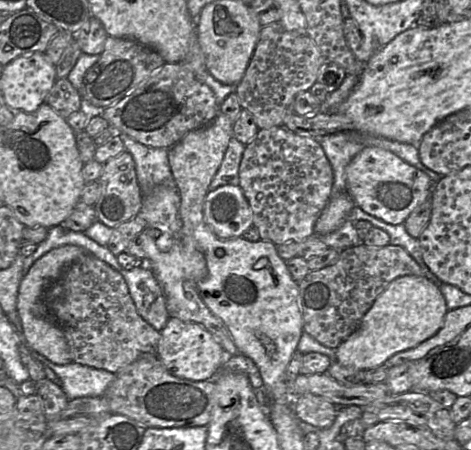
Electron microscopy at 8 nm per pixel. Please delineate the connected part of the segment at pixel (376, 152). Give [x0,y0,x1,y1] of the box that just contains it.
[345,147,433,225]

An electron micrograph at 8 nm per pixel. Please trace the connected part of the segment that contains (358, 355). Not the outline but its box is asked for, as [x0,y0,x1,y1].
[334,275,447,370]

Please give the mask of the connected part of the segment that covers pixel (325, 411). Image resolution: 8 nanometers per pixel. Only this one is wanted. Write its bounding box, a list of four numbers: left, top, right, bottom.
[294,394,338,429]

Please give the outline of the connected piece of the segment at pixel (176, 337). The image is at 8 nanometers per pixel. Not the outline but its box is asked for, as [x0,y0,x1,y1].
[158,316,227,381]

